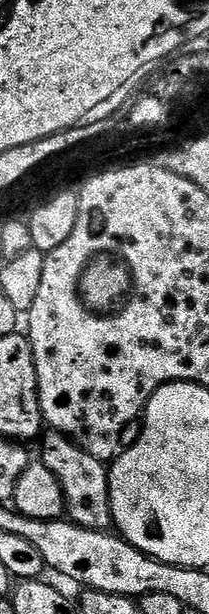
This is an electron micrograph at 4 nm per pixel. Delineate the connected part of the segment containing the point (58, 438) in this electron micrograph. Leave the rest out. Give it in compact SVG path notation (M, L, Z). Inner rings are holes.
M46 432L40 445L40 464L53 472L65 492L68 520L74 521L79 527L108 530L113 525L113 512L109 502L109 471L106 462L92 457L86 449L64 433Z

